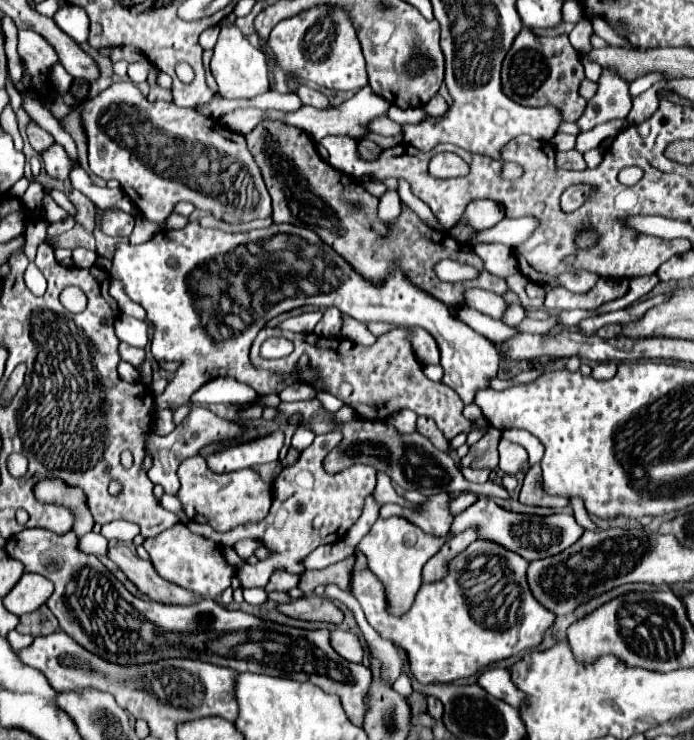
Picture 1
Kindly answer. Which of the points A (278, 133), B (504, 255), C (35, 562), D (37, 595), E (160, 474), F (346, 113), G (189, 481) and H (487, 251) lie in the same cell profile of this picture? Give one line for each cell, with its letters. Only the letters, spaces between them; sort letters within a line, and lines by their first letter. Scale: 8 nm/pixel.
A
B H
C
D
E
F
G

